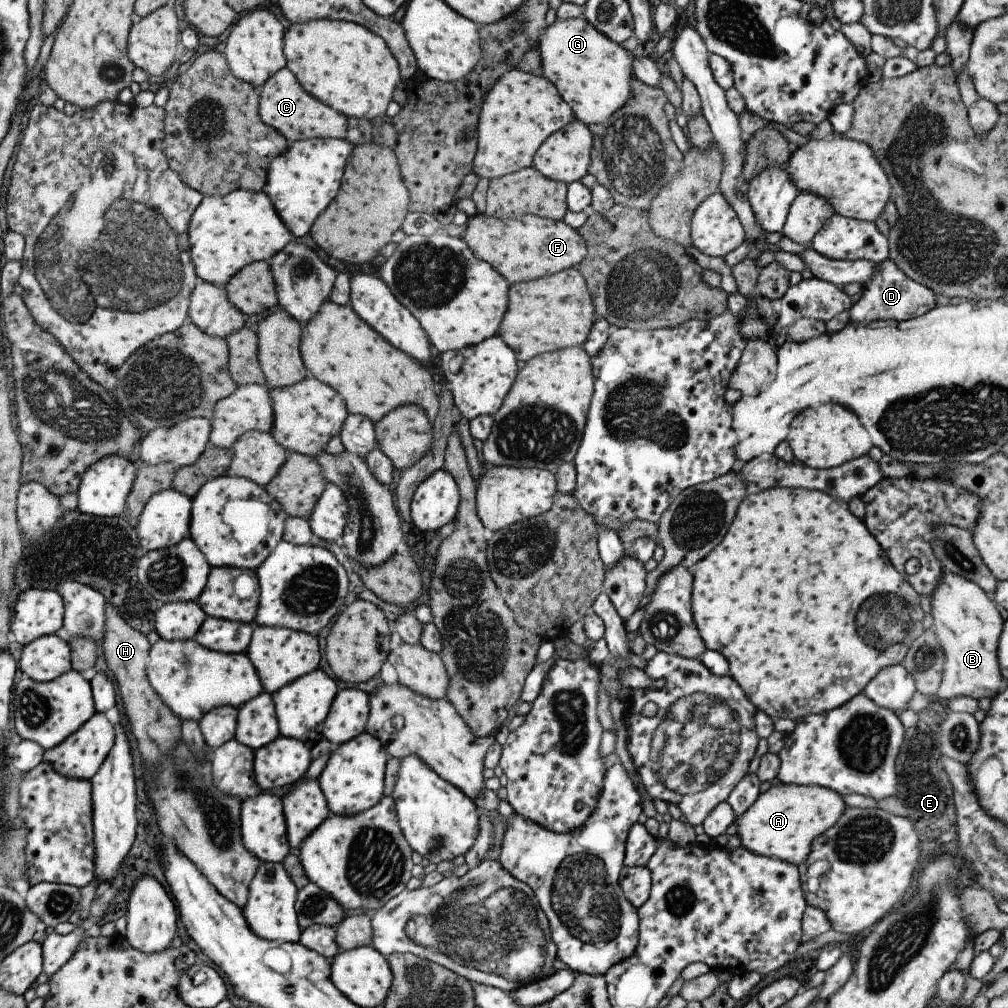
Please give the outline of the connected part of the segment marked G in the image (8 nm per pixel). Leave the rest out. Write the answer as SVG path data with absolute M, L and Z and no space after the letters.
M582 17L555 19L543 28L536 48L542 76L551 81L579 122L586 125L606 122L628 99L633 78L631 61L639 50L633 53L624 50Z

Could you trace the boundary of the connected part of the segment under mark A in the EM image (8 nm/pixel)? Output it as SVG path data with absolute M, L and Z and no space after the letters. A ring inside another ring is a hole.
M779 783L759 793L751 806L736 817L735 835L749 852L797 866L809 854L812 840L832 827L845 808L841 796L828 788Z

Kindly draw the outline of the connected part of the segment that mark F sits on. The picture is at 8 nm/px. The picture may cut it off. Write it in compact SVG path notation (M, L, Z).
M475 213L469 216L462 233L464 243L473 256L493 267L509 284L536 280L560 270L575 267L585 258L584 240L576 229L562 220L537 215L523 215L513 219L498 219Z

